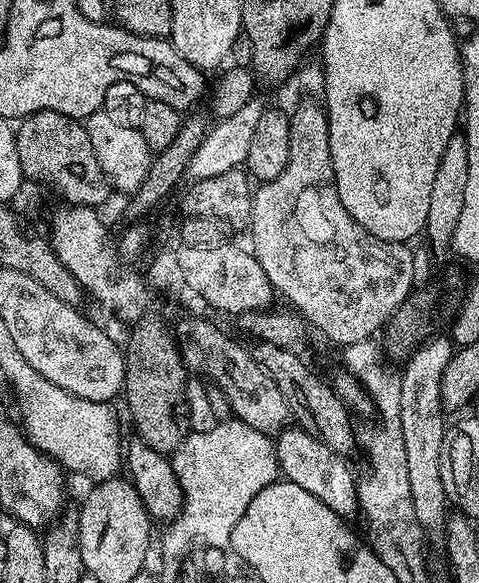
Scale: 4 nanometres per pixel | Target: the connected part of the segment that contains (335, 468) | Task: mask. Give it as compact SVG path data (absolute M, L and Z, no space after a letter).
M298 425L288 426L279 432L274 440L275 456L279 462L279 470L282 478L293 485L301 485L305 493L313 493L317 501L329 505L333 513L344 517L353 516L359 510L359 493L357 479L347 468L348 460L339 455L329 445L325 445L317 437L313 437L308 431Z

